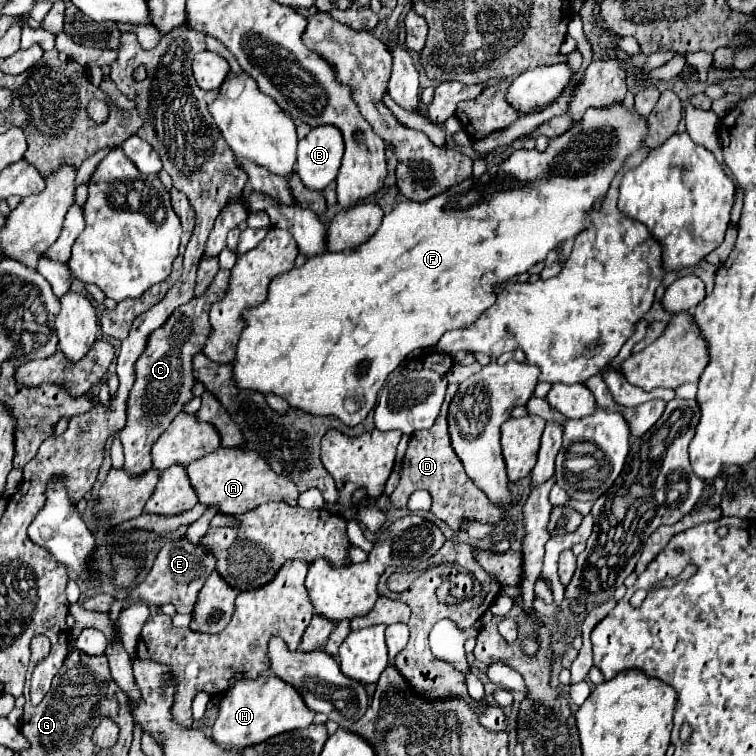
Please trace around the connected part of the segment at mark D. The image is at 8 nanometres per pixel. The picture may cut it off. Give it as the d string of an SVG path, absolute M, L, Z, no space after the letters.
M450 385L448 387L442 411L440 411L434 427L426 429L426 431L416 431L412 435L412 441L408 445L408 451L406 451L406 457L404 457L404 465L402 465L402 477L400 477L398 487L390 495L390 503L394 507L406 507L406 501L408 501L412 491L426 489L432 495L430 511L440 521L444 521L452 531L462 531L464 529L462 527L464 521L478 521L478 523L496 525L496 523L500 523L504 519L504 511L500 507L494 507L494 503L490 503L486 499L486 493L480 491L472 483L472 479L466 475L460 459L454 455L454 451L450 447L446 413L448 413L448 403L452 401L456 389L458 389L458 385Z

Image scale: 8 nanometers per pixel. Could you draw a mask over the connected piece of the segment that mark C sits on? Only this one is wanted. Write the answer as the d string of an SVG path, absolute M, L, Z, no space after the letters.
M218 271L212 279L208 291L202 297L188 301L186 305L178 307L174 315L150 335L150 343L146 347L146 355L138 359L136 367L136 383L130 391L128 399L128 423L120 431L120 441L124 447L124 469L128 475L138 477L150 469L150 447L154 439L172 423L172 419L182 411L182 405L192 399L192 363L190 359L202 351L202 343L206 343L206 335L210 335L210 321L208 311L214 299L222 297L228 287L230 271Z

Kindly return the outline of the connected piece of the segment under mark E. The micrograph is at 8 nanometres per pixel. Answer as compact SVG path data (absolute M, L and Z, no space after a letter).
M180 537L176 541L168 541L160 549L152 565L152 571L146 575L146 579L138 587L130 591L130 595L134 601L144 601L156 607L162 607L164 603L172 603L178 613L192 613L198 593L214 569L216 569L214 555L210 555L202 545L194 545L186 541L184 537Z

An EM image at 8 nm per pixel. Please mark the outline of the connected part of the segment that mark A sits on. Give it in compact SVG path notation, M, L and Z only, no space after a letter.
M218 447L216 451L206 455L206 459L198 459L198 463L190 463L190 467L186 467L186 473L190 485L198 495L198 503L206 507L218 507L218 513L226 513L226 515L244 515L250 509L256 509L258 505L280 501L282 497L298 499L300 495L298 487L290 479L276 475L270 469L270 465L250 449Z

